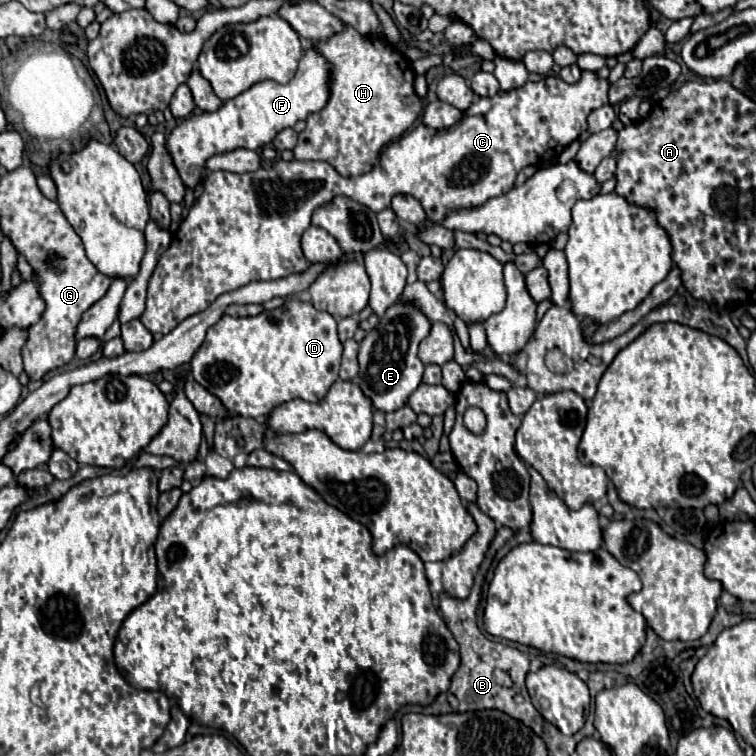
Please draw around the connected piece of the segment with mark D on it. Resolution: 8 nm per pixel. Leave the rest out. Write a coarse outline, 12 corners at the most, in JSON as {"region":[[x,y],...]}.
{"region":[[291,298],[221,316],[191,374],[259,418],[339,378],[335,318]]}

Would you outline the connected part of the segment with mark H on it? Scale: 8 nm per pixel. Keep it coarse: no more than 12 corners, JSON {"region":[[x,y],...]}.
{"region":[[353,26],[313,44],[329,100],[297,160],[359,176],[421,114],[409,58]]}

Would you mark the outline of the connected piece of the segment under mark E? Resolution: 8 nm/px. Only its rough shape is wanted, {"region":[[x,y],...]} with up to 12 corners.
{"region":[[399,300],[359,348],[357,384],[393,412],[421,384],[431,320]]}

